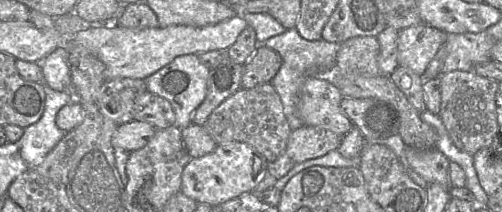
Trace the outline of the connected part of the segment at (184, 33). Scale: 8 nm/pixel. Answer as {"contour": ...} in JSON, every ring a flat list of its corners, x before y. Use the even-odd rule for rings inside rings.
{"contour":[[242,16,204,27,172,25,134,29,115,24,92,25,78,32,75,40,104,63,107,80,124,77,145,80,178,56,213,50,226,51,246,26]]}

